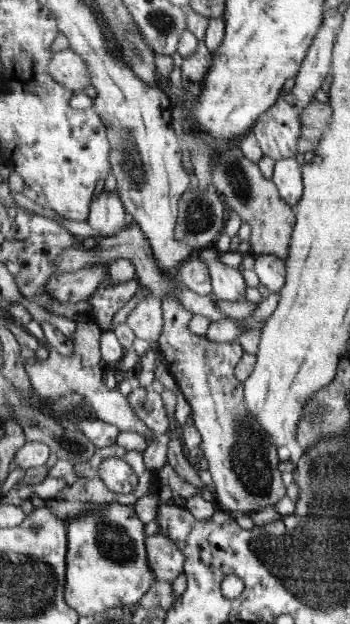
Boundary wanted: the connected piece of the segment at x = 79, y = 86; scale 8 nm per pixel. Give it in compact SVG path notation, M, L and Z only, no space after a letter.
M69 48L55 52L47 66L47 71L58 84L73 91L82 91L91 84L86 61Z

